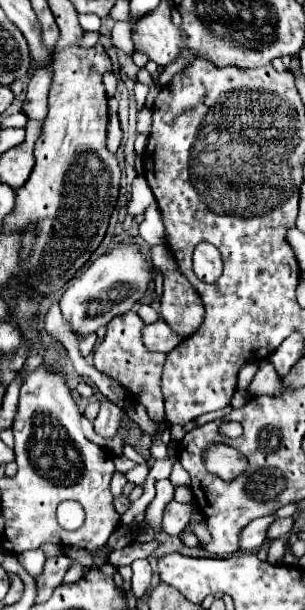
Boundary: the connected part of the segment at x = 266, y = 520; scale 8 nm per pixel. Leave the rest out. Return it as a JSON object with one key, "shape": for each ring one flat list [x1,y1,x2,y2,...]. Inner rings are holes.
{"shape":[[273,515,269,517,259,517,259,519,253,519,247,527,241,529,241,535,239,535,239,547,241,551,251,551,251,549,259,549,265,541,265,531,267,527,275,521]]}

